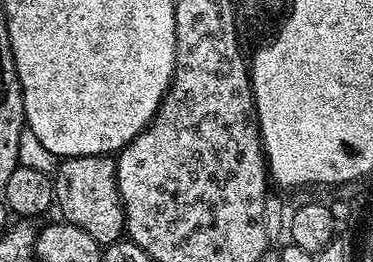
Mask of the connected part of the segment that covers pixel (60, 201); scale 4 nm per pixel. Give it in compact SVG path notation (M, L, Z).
M69 156L58 161L59 169L53 172L55 185L55 204L66 223L77 226L89 234L100 246L112 244L124 235L123 203L119 193L119 183L115 173L115 160L111 156Z

